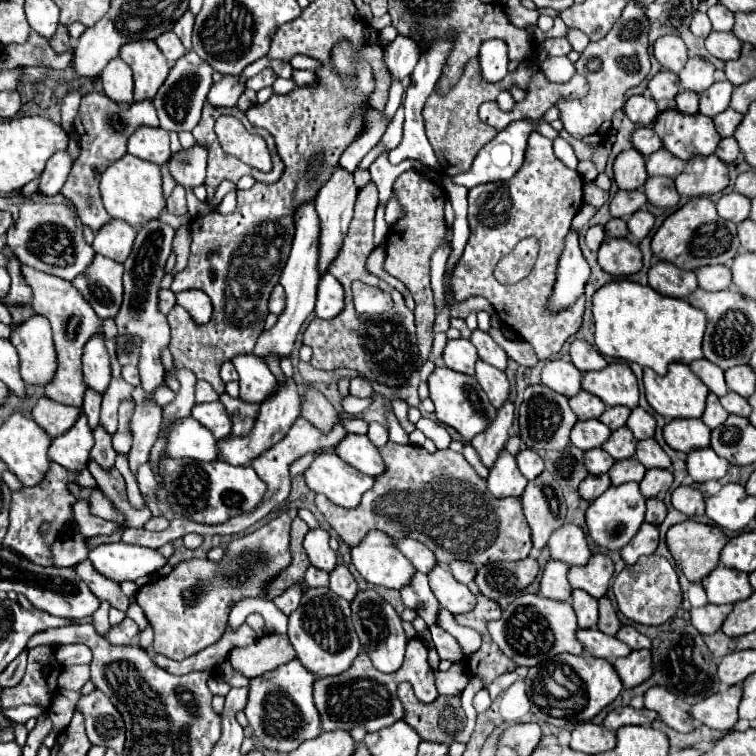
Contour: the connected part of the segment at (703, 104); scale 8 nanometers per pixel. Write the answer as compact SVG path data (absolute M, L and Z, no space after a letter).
M728 80L714 82L706 92L700 94L700 114L714 118L716 114L724 112L730 106L732 88L734 86Z

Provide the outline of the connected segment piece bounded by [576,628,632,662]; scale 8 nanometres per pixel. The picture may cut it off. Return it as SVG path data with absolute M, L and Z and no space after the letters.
M590 628L590 630L578 630L578 640L584 644L584 650L590 652L596 658L606 658L610 662L614 662L616 658L628 656L632 650L620 642L616 636L608 636L604 632L600 632L598 628Z

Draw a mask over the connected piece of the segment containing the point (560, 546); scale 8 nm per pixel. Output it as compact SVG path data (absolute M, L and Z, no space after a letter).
M564 524L560 530L556 530L550 536L548 548L554 560L566 562L568 566L584 566L592 556L582 528L574 524Z

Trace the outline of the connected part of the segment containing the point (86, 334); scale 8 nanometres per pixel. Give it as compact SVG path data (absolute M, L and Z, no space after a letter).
M20 264L20 270L22 270L22 276L26 278L26 284L32 288L34 312L40 316L46 316L54 332L54 344L58 352L58 370L54 374L54 380L44 388L46 396L60 404L82 406L82 398L86 392L86 386L82 382L82 350L84 350L84 344L102 330L100 328L102 320L96 316L96 312L90 306L86 306L84 296L74 288L72 282L60 280L58 276L52 276L52 274L36 272L34 268L28 268L26 264Z

